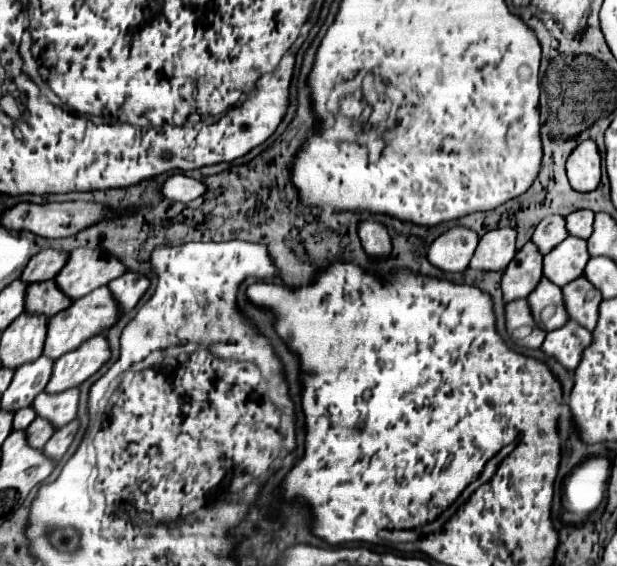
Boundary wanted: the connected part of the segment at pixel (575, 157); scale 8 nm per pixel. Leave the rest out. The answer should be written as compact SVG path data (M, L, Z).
M593 141L579 143L567 159L567 177L575 191L593 191L601 181L601 159Z

